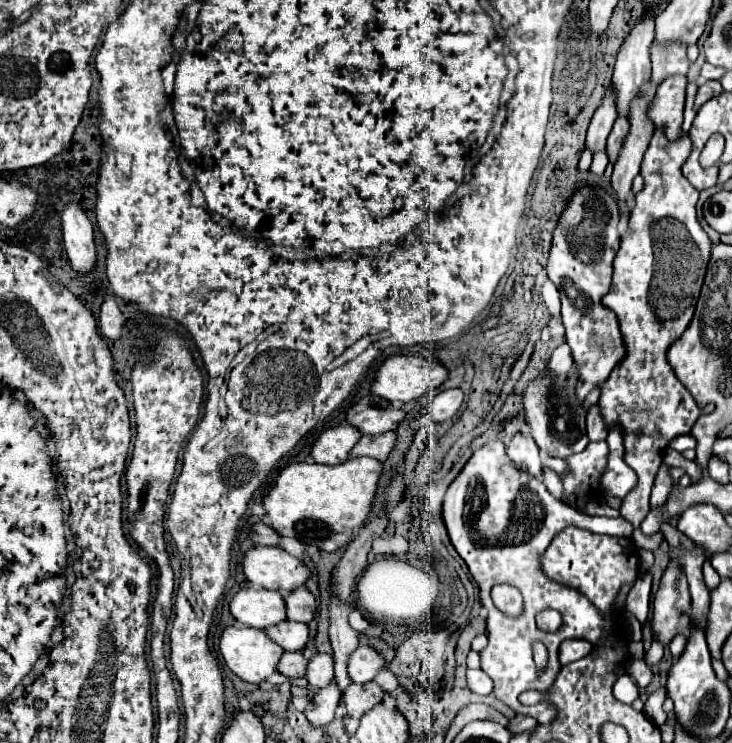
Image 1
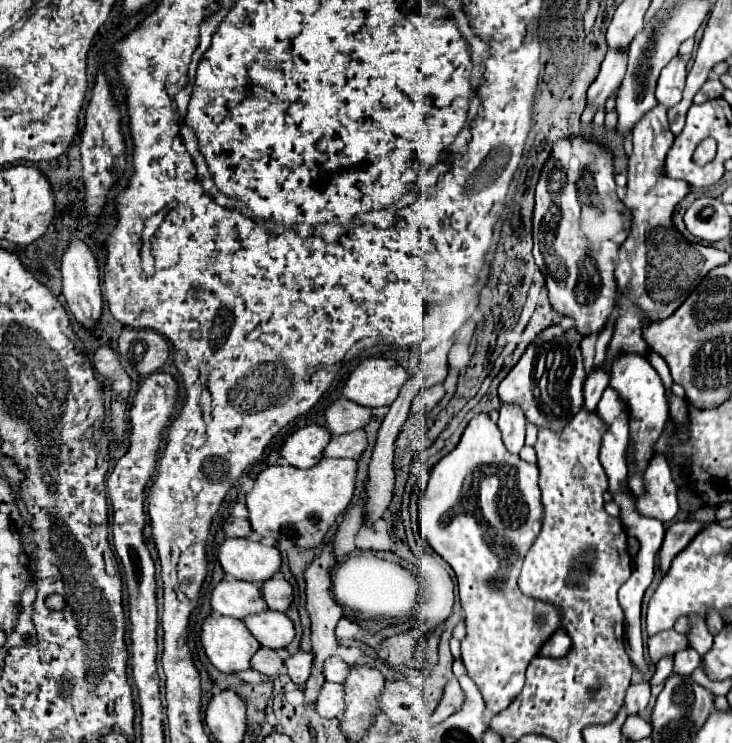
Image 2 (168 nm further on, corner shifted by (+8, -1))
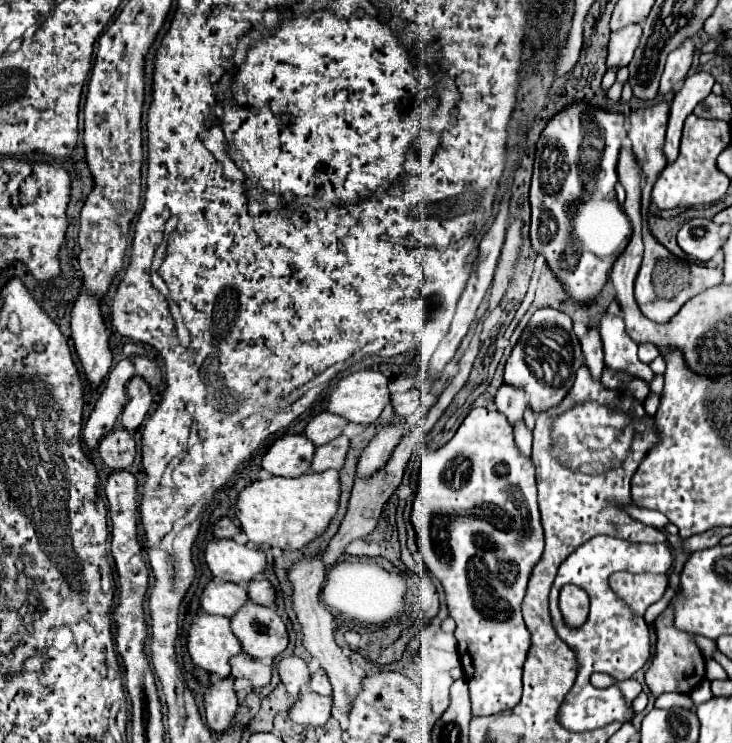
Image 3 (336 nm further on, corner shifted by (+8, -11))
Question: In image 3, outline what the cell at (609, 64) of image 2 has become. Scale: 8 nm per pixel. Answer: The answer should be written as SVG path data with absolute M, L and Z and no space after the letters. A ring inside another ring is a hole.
M630 23L610 35L610 47L608 47L608 67L624 67L630 63L638 43L642 37L642 23Z

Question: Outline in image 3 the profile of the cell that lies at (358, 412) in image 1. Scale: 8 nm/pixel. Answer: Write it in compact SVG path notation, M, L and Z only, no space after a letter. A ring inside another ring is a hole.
M324 411L308 421L304 435L318 447L322 443L328 443L330 439L336 439L344 425L346 425L344 419L338 419L338 415L330 415L328 411Z

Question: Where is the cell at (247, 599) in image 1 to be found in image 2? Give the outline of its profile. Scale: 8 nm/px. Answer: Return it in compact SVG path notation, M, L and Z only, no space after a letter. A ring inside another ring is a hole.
M224 579L212 591L212 609L220 615L246 619L248 615L256 615L268 611L266 601L262 601L260 587L248 581Z

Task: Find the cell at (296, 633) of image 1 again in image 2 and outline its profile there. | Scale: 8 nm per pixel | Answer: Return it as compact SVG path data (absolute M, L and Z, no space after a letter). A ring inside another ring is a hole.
M266 611L258 613L254 617L246 617L248 631L260 641L262 647L270 649L282 649L294 639L294 623L286 613L278 611Z

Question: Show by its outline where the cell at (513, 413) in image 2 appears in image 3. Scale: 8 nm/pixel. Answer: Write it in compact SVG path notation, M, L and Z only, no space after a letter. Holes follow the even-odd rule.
M502 383L502 387L496 393L496 407L514 425L518 419L522 419L522 413L524 413L524 407L526 407L524 389L508 385L508 383Z

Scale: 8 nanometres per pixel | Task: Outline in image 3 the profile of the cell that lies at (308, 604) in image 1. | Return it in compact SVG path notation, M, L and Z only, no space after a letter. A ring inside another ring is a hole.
M252 579L248 581L248 597L258 605L272 605L274 603L274 587L268 579Z

